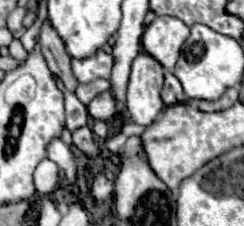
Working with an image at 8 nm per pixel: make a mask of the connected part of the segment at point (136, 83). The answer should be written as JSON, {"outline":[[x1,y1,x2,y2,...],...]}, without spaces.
{"outline":[[140,52,132,62,128,82,128,112,136,124,150,126,164,108,160,90,164,84,164,68,146,52]]}

